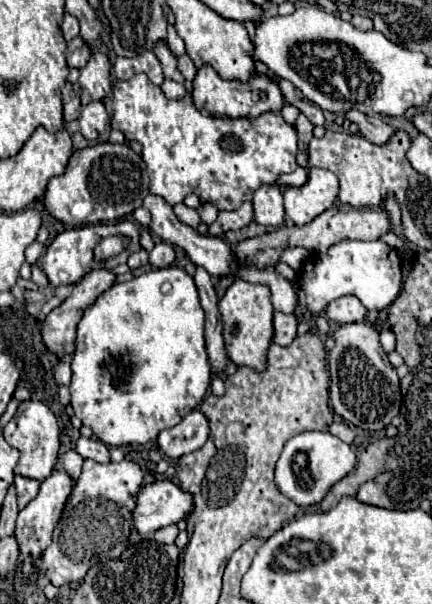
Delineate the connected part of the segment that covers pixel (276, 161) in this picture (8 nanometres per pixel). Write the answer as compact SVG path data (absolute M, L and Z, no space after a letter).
M134 74L130 80L116 80L114 82L114 98L112 98L112 128L120 130L126 140L138 140L142 144L142 160L146 162L146 168L148 168L148 176L150 176L150 192L152 194L158 194L162 196L168 204L180 204L184 200L186 194L196 194L200 198L200 202L210 202L214 204L218 210L236 210L240 208L242 202L250 200L252 194L262 186L262 184L274 184L278 180L280 174L284 172L294 172L296 170L296 152L298 152L298 134L296 134L296 128L292 124L288 124L280 112L268 112L268 114L262 114L254 120L250 118L216 118L216 116L206 116L202 112L198 112L192 104L192 98L190 94L186 94L182 100L168 100L164 96L164 92L160 90L160 86L154 86L146 74Z

